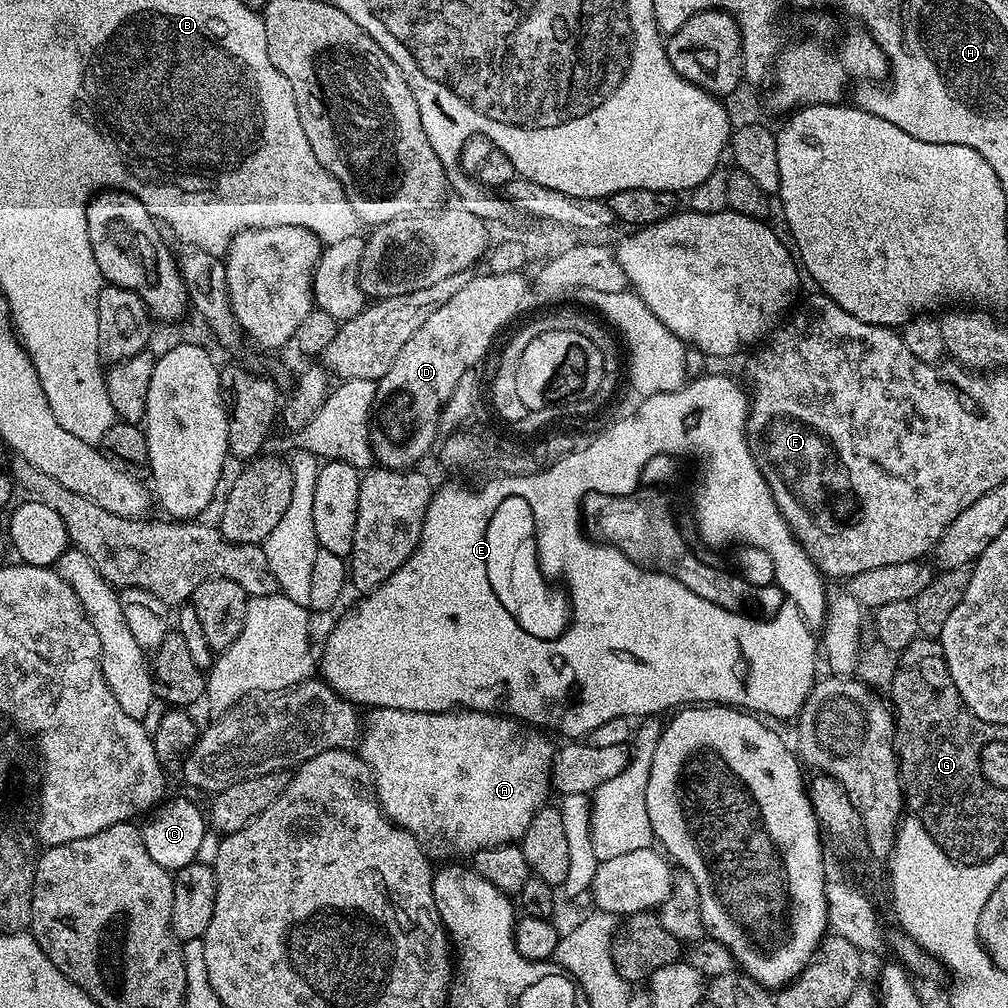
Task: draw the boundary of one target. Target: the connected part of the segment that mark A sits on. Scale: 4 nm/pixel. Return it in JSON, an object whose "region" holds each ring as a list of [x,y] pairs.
{"region":[[[373,708],[367,714],[369,716],[366,716],[366,723],[363,725],[362,735],[358,741],[358,755],[368,765],[374,784],[376,780],[375,795],[379,799],[380,808],[395,824],[405,828],[429,857],[437,861],[440,859],[440,862],[448,862],[453,858],[471,858],[475,852],[483,848],[523,840],[530,826],[530,818],[534,818],[538,809],[549,803],[548,792],[550,793],[554,747],[552,748],[551,742],[544,737],[547,735],[535,726],[529,726],[522,720],[513,720],[510,716],[502,716],[495,712],[473,712],[471,708],[450,712],[411,712],[397,708]]]}

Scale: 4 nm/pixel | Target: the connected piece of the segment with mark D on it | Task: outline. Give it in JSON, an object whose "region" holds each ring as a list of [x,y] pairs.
{"region":[[[520,272],[473,275],[458,294],[438,306],[414,335],[402,346],[394,366],[375,385],[376,425],[370,428],[372,455],[379,467],[403,472],[416,464],[438,440],[440,412],[459,384],[465,383],[468,371],[487,354],[496,335],[515,318],[530,292],[530,280]]]}

